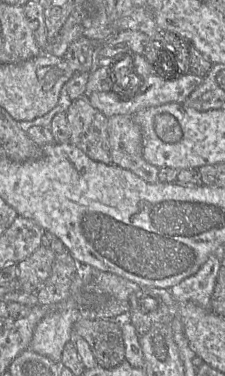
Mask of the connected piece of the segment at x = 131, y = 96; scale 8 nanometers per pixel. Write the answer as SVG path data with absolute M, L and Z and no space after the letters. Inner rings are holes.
M156 73L143 79L143 86L139 85L138 89L122 90L123 86L117 88L115 84L112 91L94 92L87 95L90 104L102 112L107 118L114 115L134 115L135 113L155 106L166 103L183 104L190 94L201 84L203 77L187 73L174 79L165 79L160 73Z

